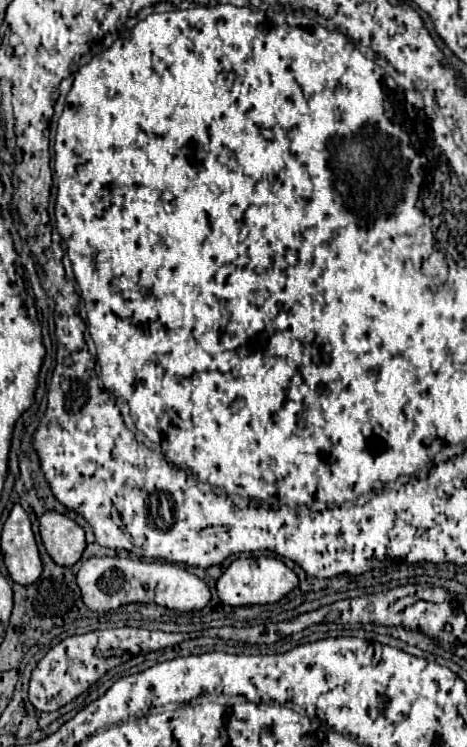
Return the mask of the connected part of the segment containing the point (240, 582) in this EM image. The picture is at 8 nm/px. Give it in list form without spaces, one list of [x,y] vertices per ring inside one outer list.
[[[239,558],[223,572],[217,582],[217,594],[223,604],[229,606],[253,606],[253,604],[273,604],[279,602],[297,586],[297,576],[277,558]]]

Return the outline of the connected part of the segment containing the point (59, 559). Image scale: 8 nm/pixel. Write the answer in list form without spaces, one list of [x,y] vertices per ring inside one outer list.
[[[45,512],[39,524],[43,546],[53,562],[59,566],[73,566],[85,548],[83,528],[59,512]]]

